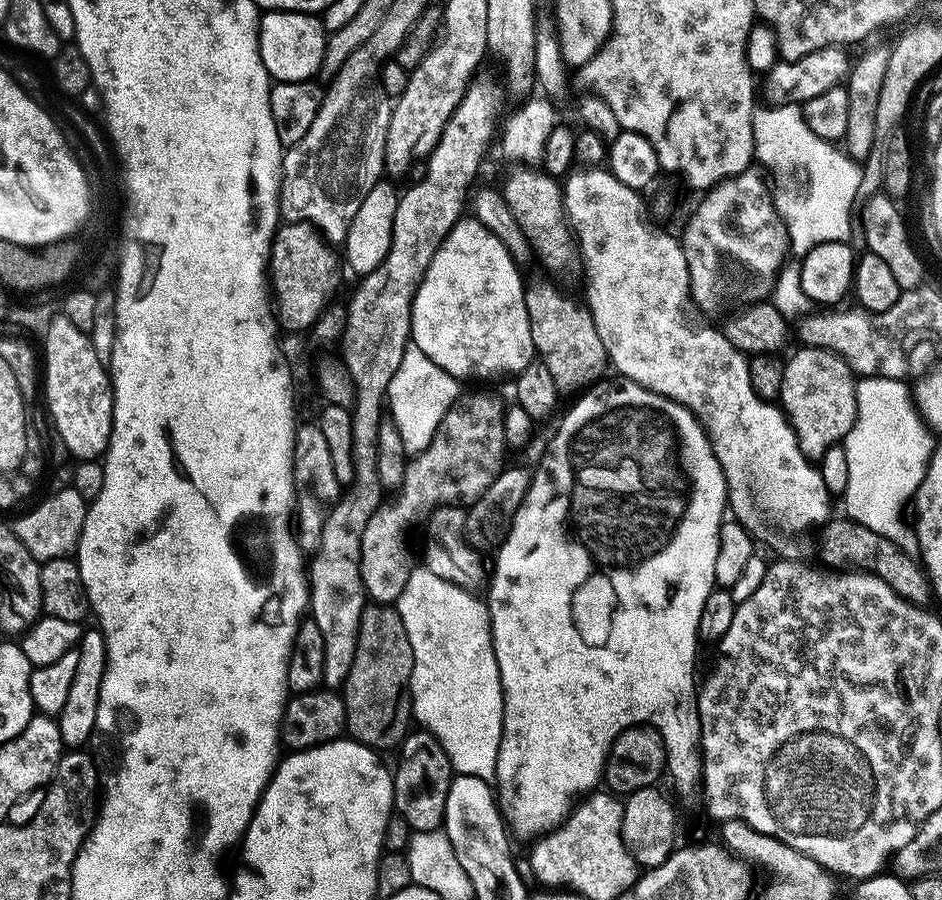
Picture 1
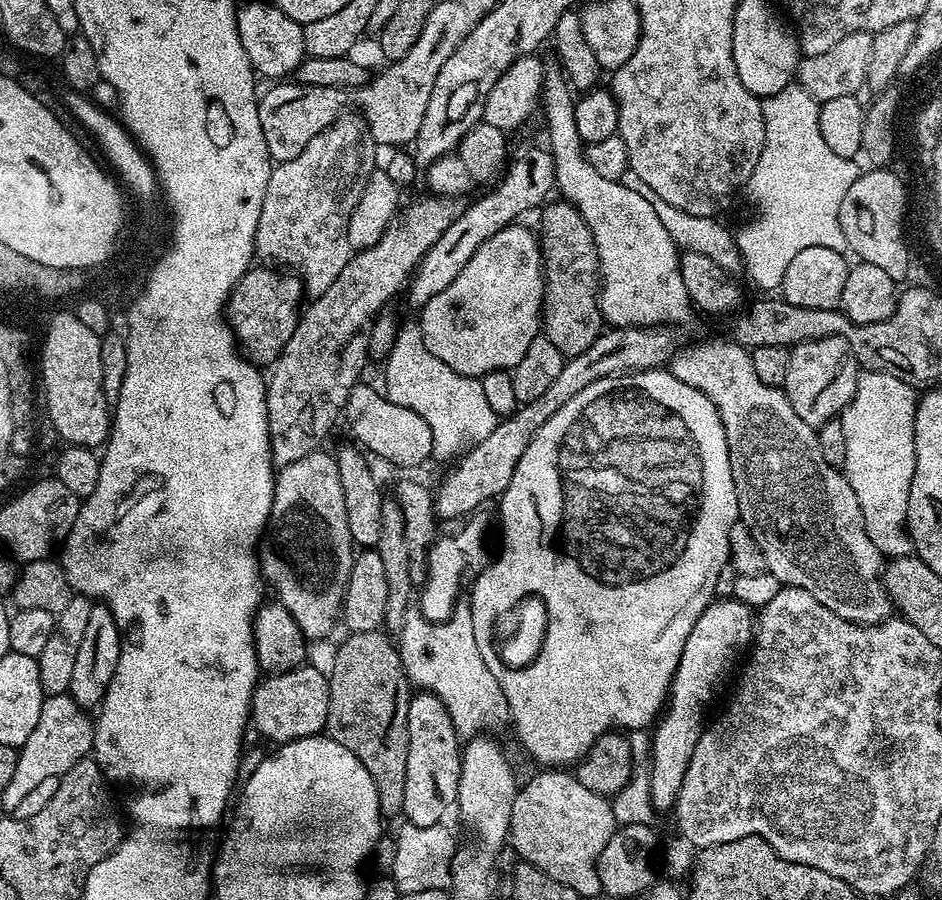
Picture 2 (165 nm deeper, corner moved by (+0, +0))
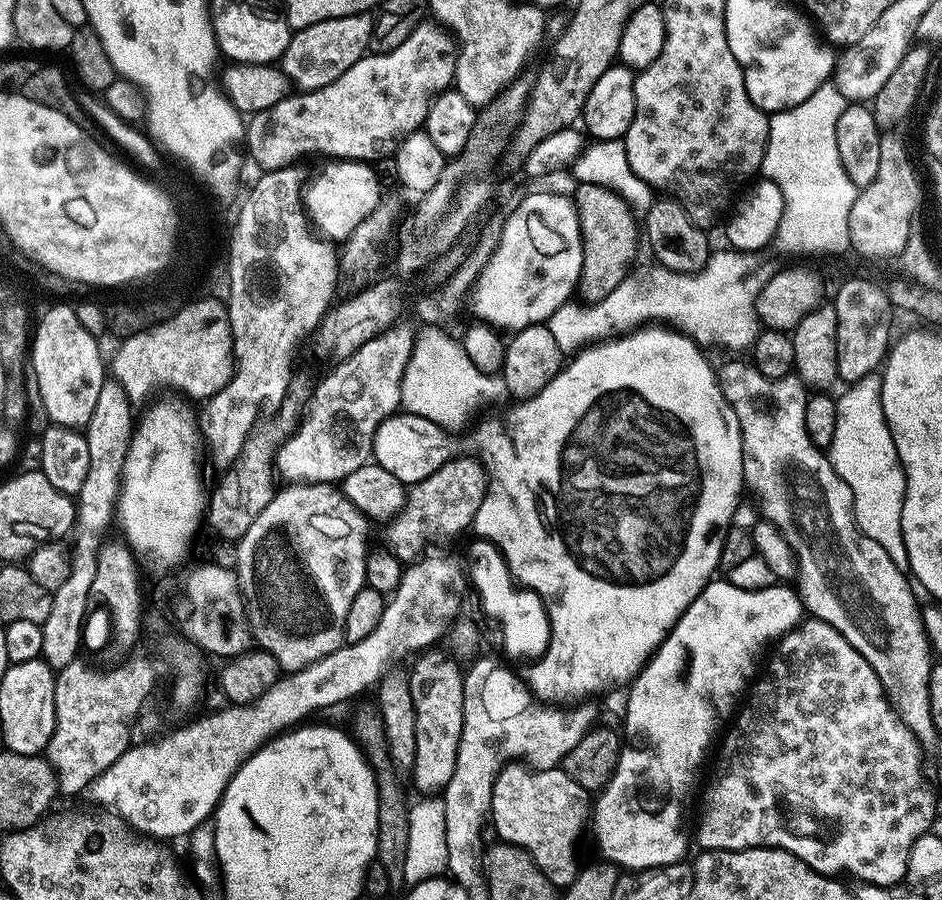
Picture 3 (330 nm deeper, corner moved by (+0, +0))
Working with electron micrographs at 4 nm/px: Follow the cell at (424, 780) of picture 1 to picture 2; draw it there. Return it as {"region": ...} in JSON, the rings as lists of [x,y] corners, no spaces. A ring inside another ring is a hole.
{"region":[[[423,690],[417,691],[415,695],[408,701],[408,749],[406,750],[406,790],[402,794],[402,806],[404,811],[402,813],[403,819],[410,824],[417,824],[418,826],[434,826],[441,823],[445,818],[444,815],[448,811],[453,811],[456,804],[456,795],[458,794],[458,786],[460,785],[460,761],[462,759],[462,740],[457,736],[456,728],[452,725],[452,719],[448,713],[448,707],[441,702],[437,696],[432,695],[431,692]]]}

